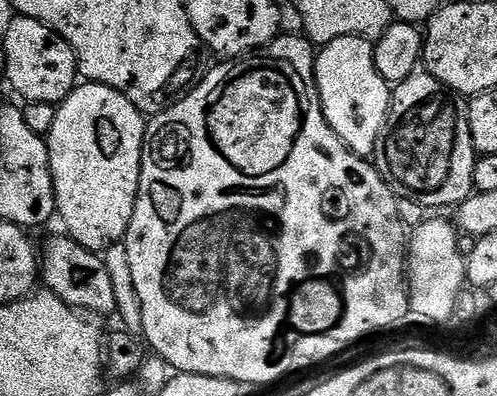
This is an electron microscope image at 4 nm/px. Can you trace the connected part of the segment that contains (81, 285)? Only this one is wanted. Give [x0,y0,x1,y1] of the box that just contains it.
[40,234,116,316]

